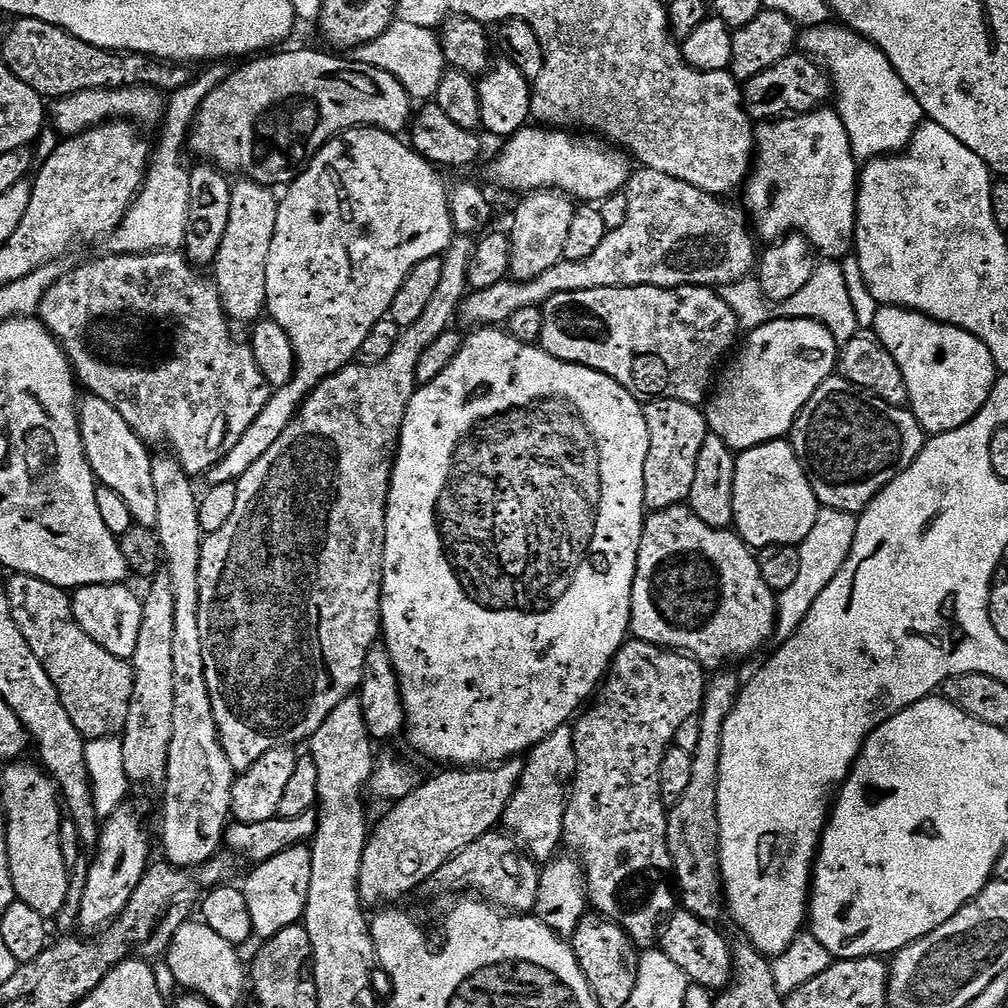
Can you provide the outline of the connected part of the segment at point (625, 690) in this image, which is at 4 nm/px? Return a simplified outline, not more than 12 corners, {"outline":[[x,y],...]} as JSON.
{"outline":[[629,638],[575,721],[563,843],[641,950],[678,908],[658,786],[699,660]]}

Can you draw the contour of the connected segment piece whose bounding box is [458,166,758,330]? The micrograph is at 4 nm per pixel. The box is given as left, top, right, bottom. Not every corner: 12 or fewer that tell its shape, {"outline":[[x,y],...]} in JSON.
{"outline":[[637,167],[602,246],[469,291],[469,329],[574,290],[753,275],[743,207]]}

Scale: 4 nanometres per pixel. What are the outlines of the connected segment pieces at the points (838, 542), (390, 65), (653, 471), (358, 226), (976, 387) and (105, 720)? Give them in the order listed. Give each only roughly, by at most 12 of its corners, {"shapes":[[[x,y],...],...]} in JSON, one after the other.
{"shapes":[[[821,507],[798,545],[798,578],[774,600],[787,642],[850,558],[857,517]],[[397,19],[355,49],[416,102],[446,71],[439,35]],[[648,400],[644,506],[681,507],[708,437],[695,404]],[[341,132],[279,197],[296,369],[206,473],[240,481],[454,229],[437,165]],[[877,307],[874,334],[929,437],[966,426],[998,369],[974,334]],[[16,574],[22,638],[88,740],[119,737],[131,663],[102,650],[71,595]]]}

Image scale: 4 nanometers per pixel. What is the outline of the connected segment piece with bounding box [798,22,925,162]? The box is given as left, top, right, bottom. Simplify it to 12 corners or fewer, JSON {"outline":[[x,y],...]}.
{"outline":[[840,22],[798,48],[832,78],[857,161],[899,154],[925,119],[890,58]]}

